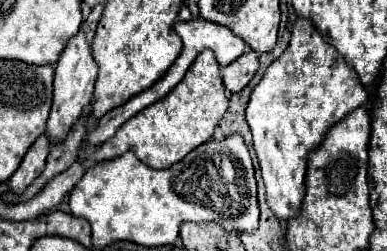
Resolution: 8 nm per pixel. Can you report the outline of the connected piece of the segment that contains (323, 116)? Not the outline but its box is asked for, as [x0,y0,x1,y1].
[246,17,368,223]

